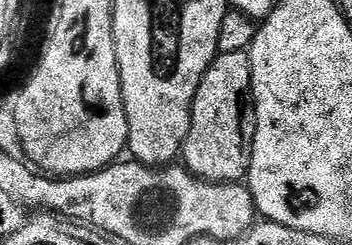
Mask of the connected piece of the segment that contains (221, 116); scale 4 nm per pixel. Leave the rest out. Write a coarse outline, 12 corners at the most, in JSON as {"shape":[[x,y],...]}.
{"shape":[[248,51],[216,54],[181,162],[242,183],[255,139]]}

